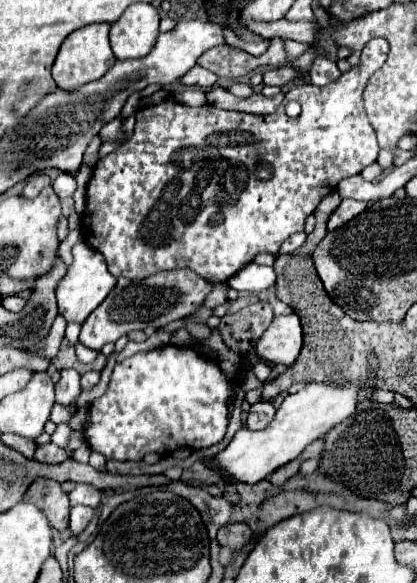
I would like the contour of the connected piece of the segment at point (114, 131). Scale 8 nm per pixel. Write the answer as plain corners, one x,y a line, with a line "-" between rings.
118,116
118,118
114,118
112,122
108,122
108,124
100,130
100,140
102,140
102,144
104,144
104,142
108,142
108,140
120,142
120,140
124,138
122,122
124,122
124,118
122,118
122,116

